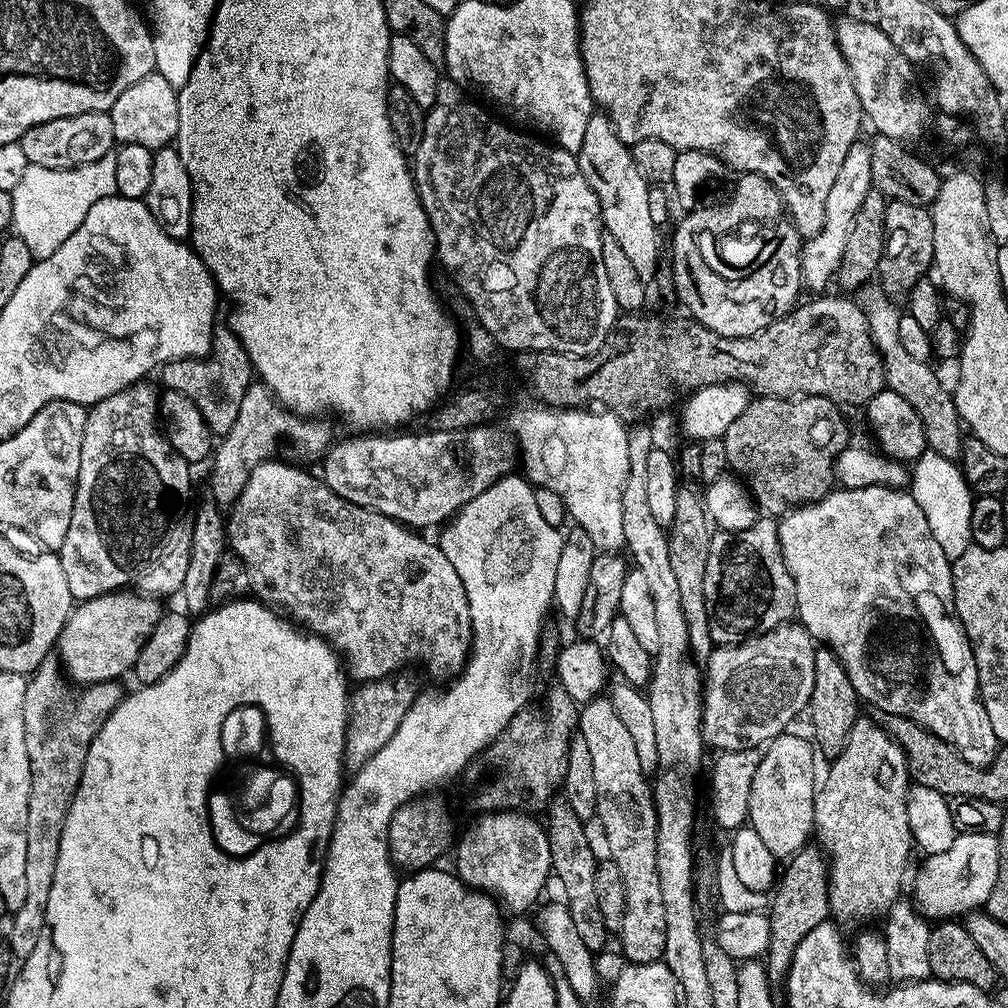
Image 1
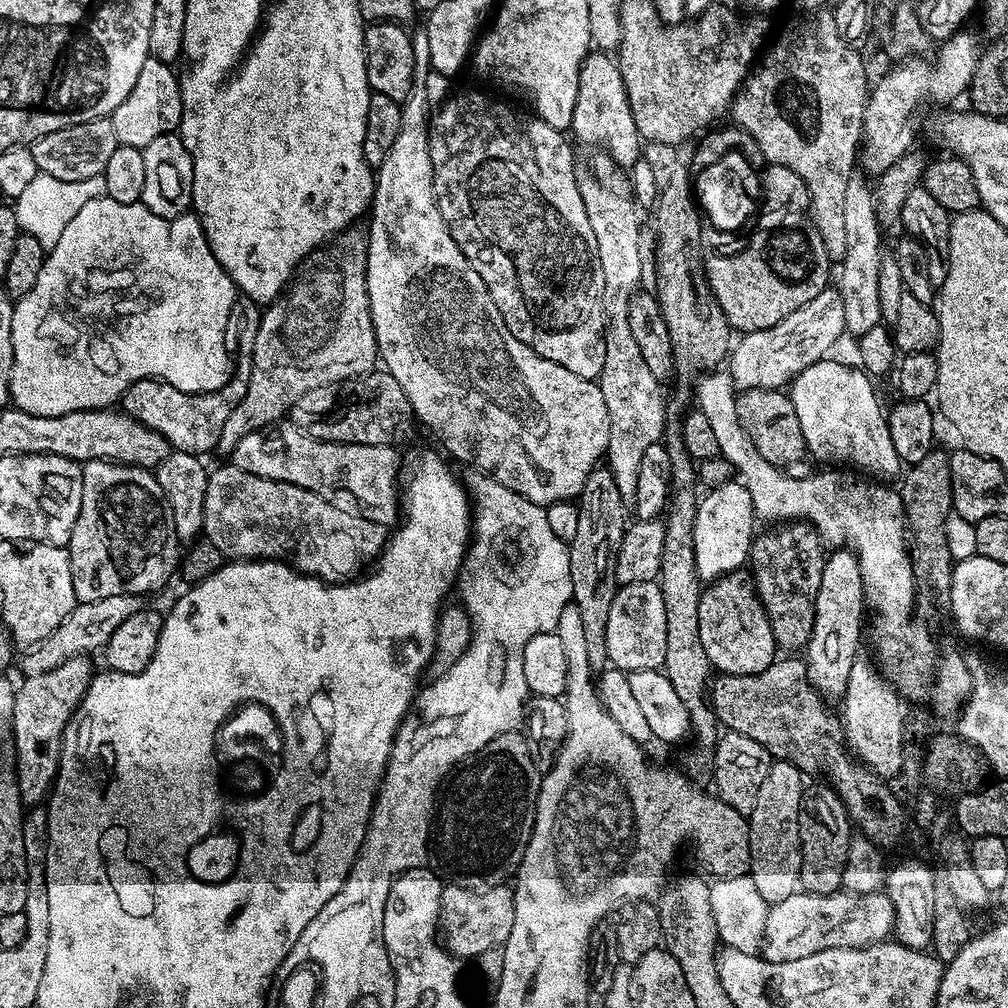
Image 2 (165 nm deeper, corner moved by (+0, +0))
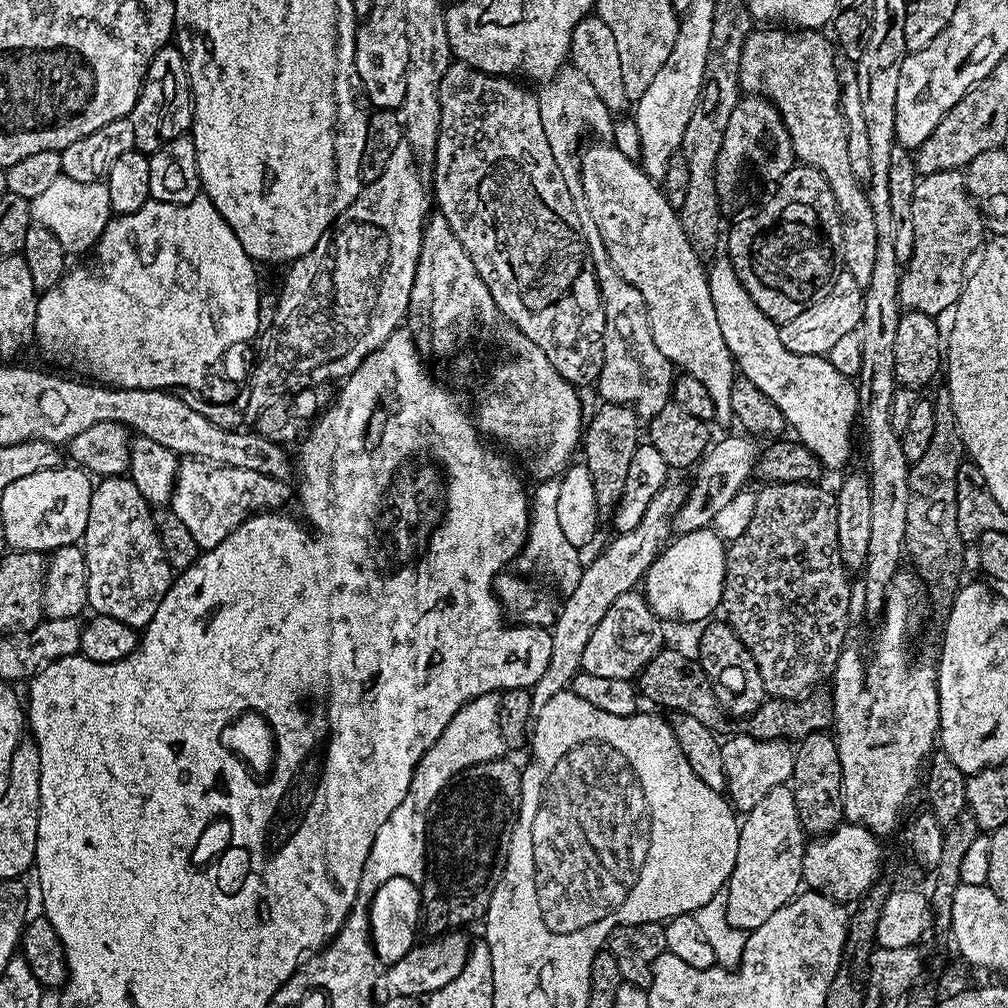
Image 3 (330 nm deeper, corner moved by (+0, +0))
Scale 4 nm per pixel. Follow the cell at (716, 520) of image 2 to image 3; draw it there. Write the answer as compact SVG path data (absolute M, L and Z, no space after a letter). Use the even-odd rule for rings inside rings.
M709 526L699 528L693 532L677 535L649 566L649 570L643 576L642 591L648 598L648 605L656 611L661 621L668 620L704 620L707 621L712 611L721 607L724 598L724 575L726 574L726 562L728 553L726 541Z

